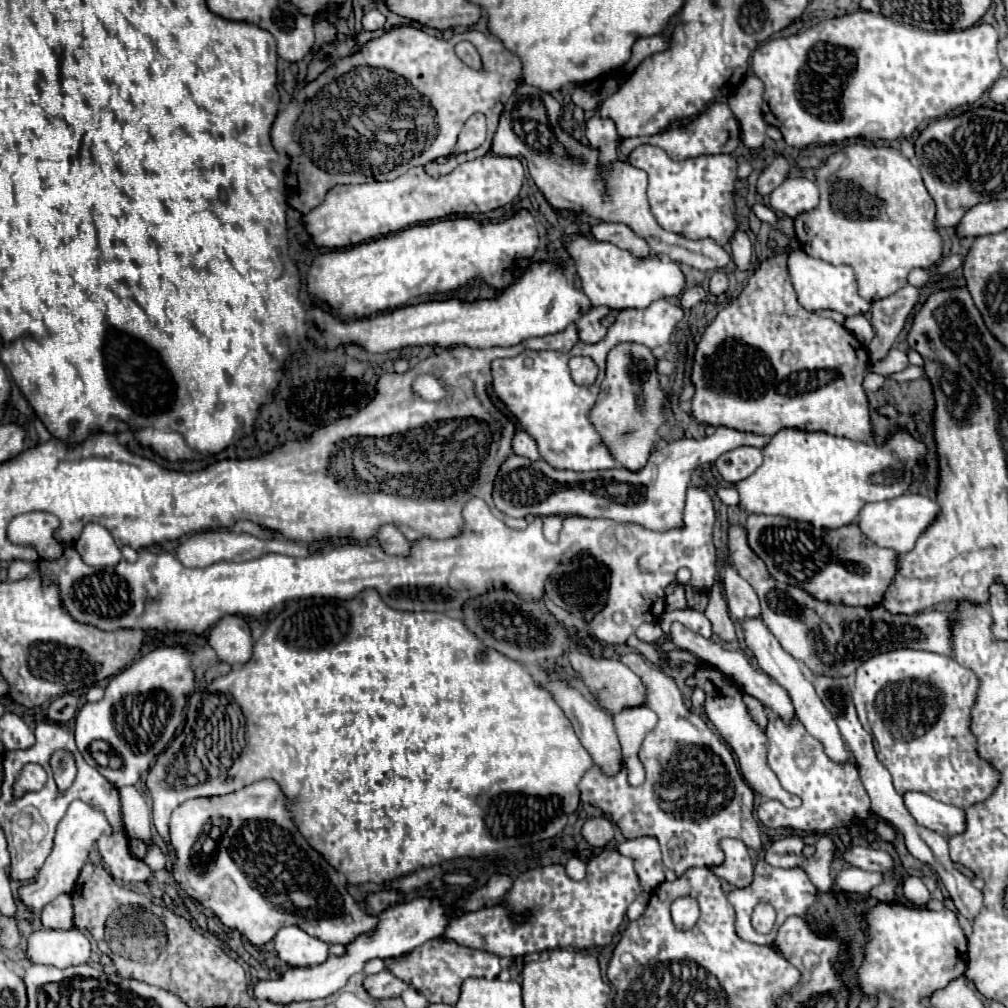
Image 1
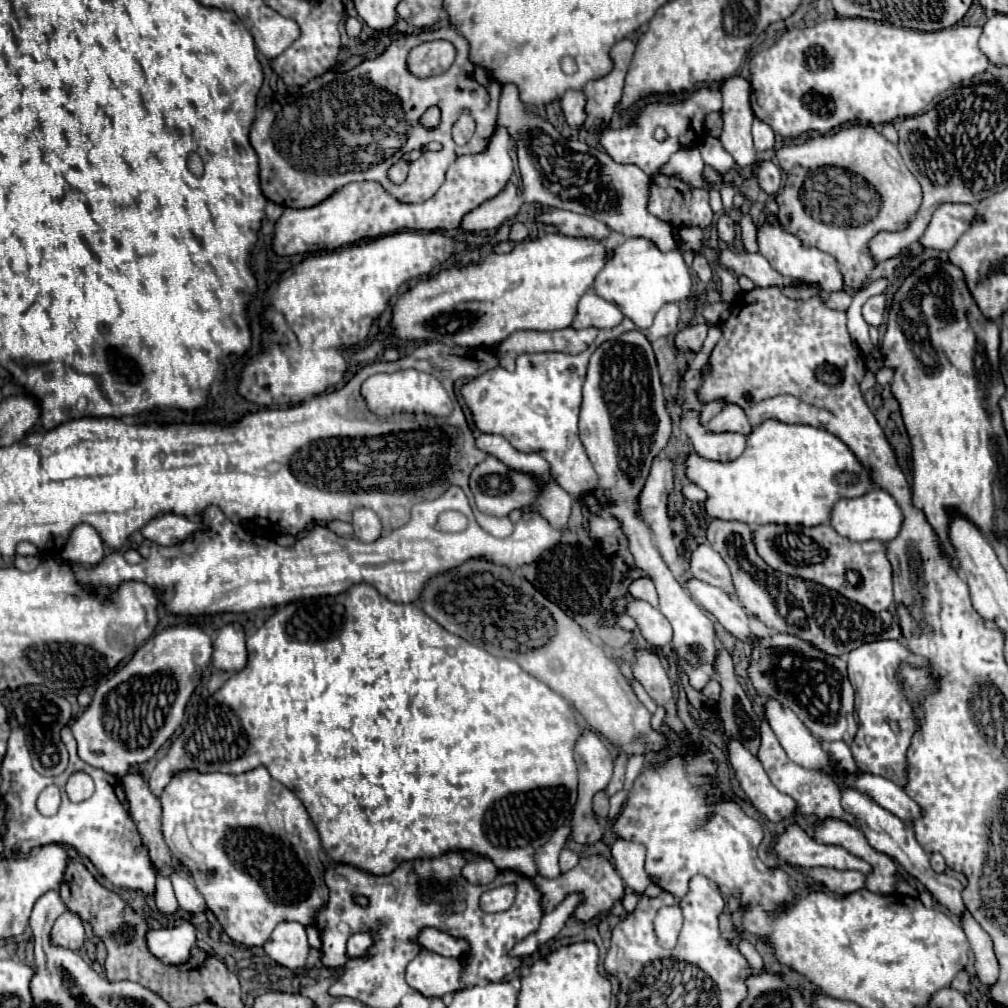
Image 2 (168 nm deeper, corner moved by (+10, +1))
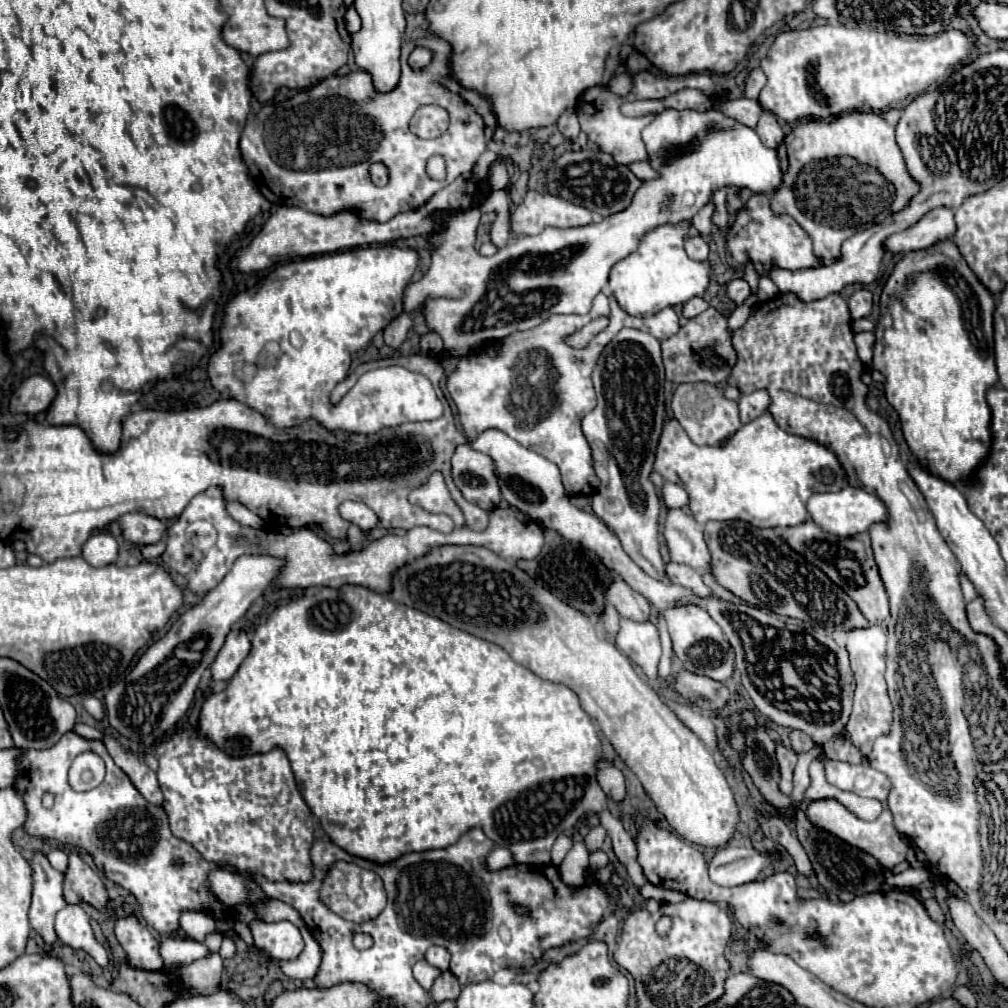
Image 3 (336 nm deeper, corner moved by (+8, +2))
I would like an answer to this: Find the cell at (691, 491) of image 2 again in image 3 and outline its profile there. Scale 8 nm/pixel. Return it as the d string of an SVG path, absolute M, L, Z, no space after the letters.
M673 482L663 484L663 498L669 508L685 508L689 504L689 494Z

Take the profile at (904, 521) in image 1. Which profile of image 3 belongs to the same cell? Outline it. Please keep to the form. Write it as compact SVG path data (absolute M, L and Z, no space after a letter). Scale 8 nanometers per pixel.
M847 486L841 492L833 492L833 494L813 494L807 502L807 510L811 514L811 520L815 524L819 524L825 532L837 534L843 538L869 532L869 528L873 524L889 522L889 512L887 512L887 506L883 504L883 500L877 498L877 494L871 494L871 492L867 492L863 488L855 488L855 486Z

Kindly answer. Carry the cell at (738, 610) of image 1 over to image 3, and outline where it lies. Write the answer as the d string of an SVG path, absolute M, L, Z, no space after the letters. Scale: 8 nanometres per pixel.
M688 506L669 509L665 532L671 562L687 564L703 574L713 572L711 554L703 540L703 526L695 522Z

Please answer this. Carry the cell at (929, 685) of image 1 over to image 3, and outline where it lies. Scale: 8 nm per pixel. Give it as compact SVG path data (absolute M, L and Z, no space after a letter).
M871 626L867 630L851 630L847 636L847 652L857 682L853 714L847 724L847 738L861 750L863 756L871 754L873 742L881 734L889 734L889 726L893 724L893 704L889 700L885 682L885 646L887 632L881 626Z

